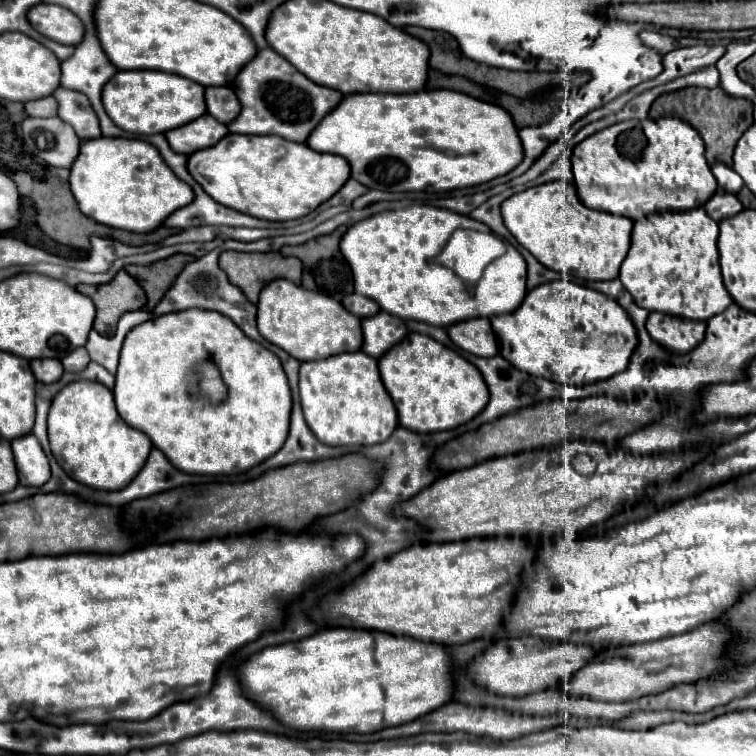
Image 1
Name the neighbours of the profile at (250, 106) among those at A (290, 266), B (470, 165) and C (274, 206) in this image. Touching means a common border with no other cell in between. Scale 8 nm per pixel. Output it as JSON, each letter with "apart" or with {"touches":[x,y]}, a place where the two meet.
{"A":"apart","B":{"touches":[323,117]},"C":{"touches":[268,134]}}

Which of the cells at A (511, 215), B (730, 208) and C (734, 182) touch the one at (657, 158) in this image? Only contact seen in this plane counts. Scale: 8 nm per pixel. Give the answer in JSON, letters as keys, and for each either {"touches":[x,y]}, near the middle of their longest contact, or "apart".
{"A":{"touches":[598,209]},"B":{"touches":[710,196]},"C":{"touches":[714,175]}}

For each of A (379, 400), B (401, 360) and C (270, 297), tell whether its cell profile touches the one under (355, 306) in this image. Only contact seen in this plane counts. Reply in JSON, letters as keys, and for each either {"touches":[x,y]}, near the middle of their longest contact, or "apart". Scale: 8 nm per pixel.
{"A":"apart","B":"apart","C":{"touches":[350,311]}}

